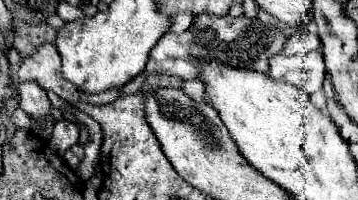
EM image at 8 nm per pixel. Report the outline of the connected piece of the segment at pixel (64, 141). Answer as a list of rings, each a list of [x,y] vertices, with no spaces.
[[[60,120],[60,122],[56,122],[48,144],[56,154],[64,154],[70,146],[74,146],[78,142],[78,136],[80,136],[80,128],[76,122]]]

